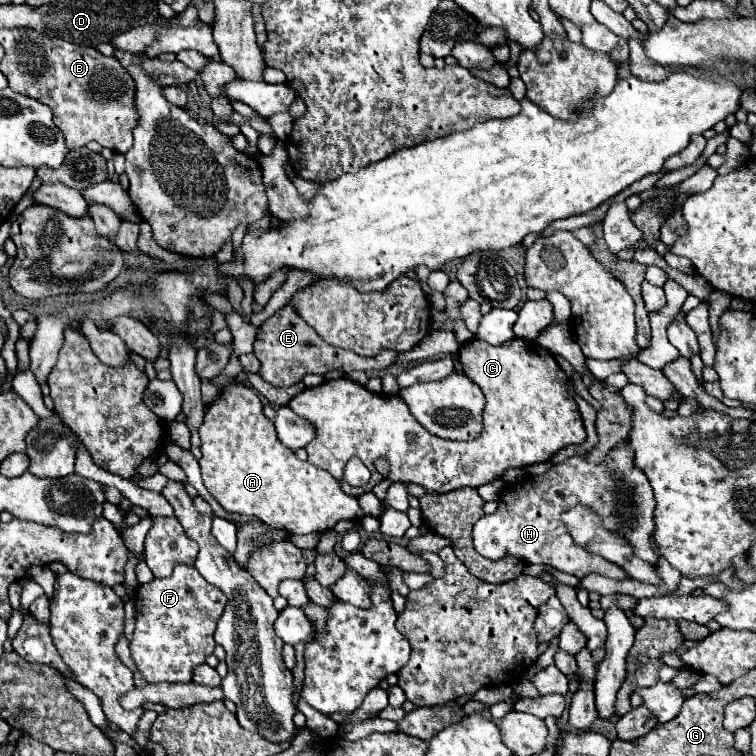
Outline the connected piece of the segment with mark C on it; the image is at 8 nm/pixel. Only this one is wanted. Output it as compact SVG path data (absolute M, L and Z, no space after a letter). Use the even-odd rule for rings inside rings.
M512 338L502 346L492 346L482 340L470 340L462 344L458 358L464 366L466 376L472 382L476 382L486 396L484 430L480 438L472 442L454 442L454 440L442 440L438 436L432 436L424 426L420 426L412 418L406 402L398 394L374 394L348 378L338 378L338 380L326 380L320 386L302 390L288 404L296 414L300 414L302 418L310 420L316 426L316 440L310 446L306 446L308 462L330 472L342 484L342 490L356 498L364 492L370 492L378 482L382 482L382 476L374 468L374 460L380 456L386 456L390 462L390 474L388 474L390 482L406 482L406 484L412 482L412 484L424 486L430 492L450 492L450 490L464 488L464 486L478 488L482 484L488 484L500 478L502 472L508 468L524 468L524 466L532 466L538 462L546 462L558 450L572 446L572 444L580 446L586 440L586 430L584 430L584 422L582 422L578 404L566 392L568 378L558 366L558 362L554 360L554 354L542 348L538 342ZM352 456L360 458L362 464L372 472L372 478L366 486L354 488L342 482L344 466Z

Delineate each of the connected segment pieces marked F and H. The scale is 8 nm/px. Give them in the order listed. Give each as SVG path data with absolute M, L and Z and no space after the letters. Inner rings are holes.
M176 566L168 578L154 578L136 588L136 630L130 642L132 658L146 682L190 682L192 670L214 652L214 630L226 606L226 596L208 584L194 566Z
M628 440L616 444L600 464L590 464L580 456L572 456L562 464L552 466L542 476L528 476L520 482L508 484L498 496L498 510L482 516L474 524L474 548L492 560L504 556L520 558L528 564L546 564L560 572L584 578L590 572L624 580L626 572L600 556L590 554L586 548L574 544L560 520L560 514L572 506L590 506L602 516L604 526L632 542L636 554L652 564L658 564L658 556L650 544L654 532L654 494L648 478L636 468L632 460L632 448Z

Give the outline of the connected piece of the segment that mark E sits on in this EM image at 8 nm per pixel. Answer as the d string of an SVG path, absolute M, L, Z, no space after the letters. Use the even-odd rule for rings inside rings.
M284 306L282 310L278 310L272 318L268 318L260 326L256 340L254 340L254 354L258 356L258 360L262 364L260 376L266 382L270 382L272 386L292 386L292 384L300 382L306 374L326 374L330 370L342 370L342 372L376 370L376 372L382 372L396 360L398 352L384 350L374 358L362 358L362 356L356 356L352 350L330 346L316 334L316 330L306 326L306 322L292 310L292 306Z

